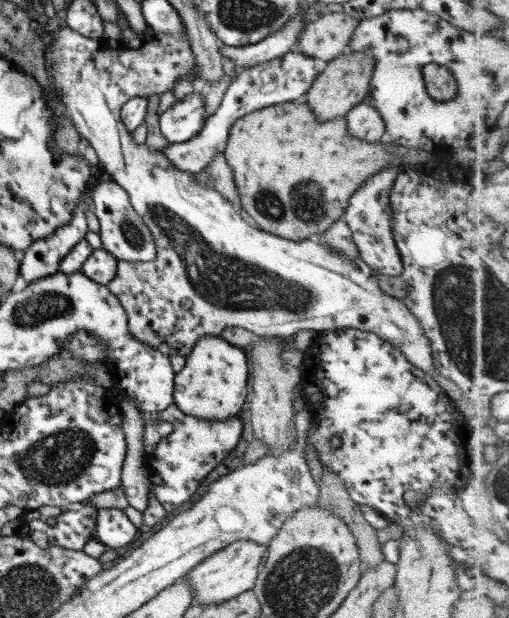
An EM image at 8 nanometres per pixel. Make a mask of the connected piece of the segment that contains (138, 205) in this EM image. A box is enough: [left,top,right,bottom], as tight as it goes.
[44,27,433,373]

